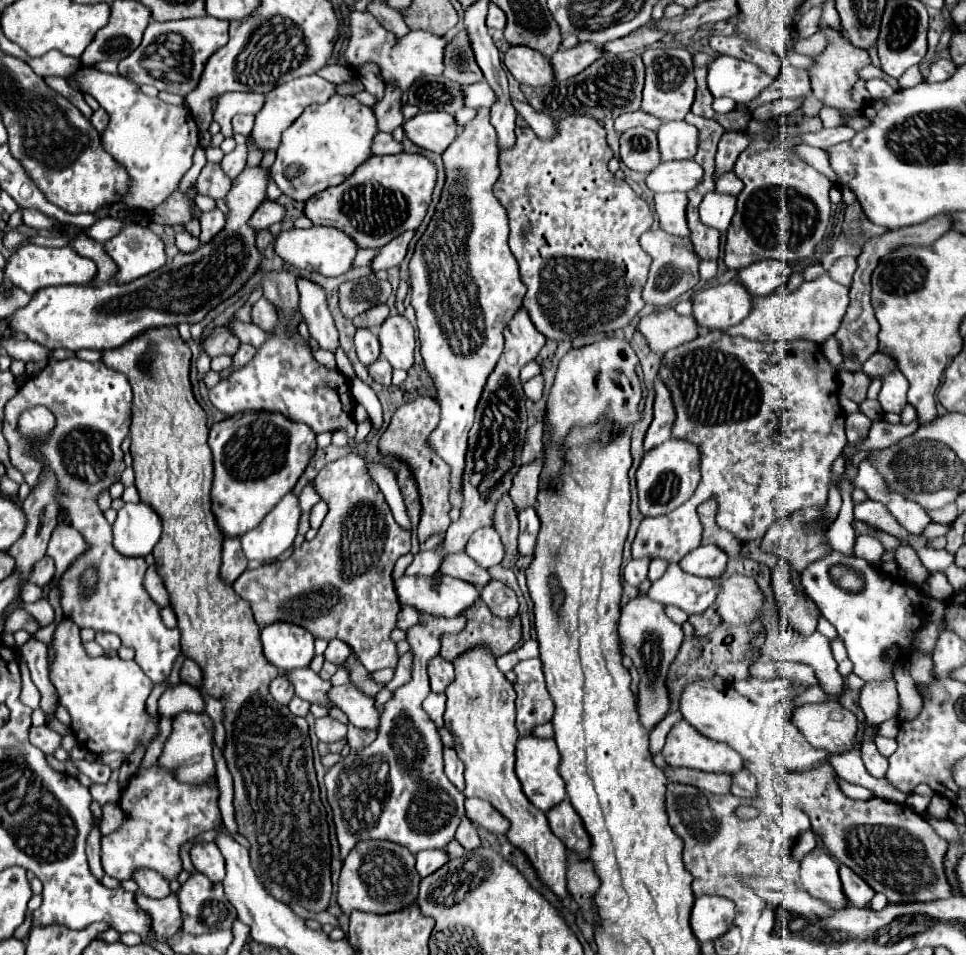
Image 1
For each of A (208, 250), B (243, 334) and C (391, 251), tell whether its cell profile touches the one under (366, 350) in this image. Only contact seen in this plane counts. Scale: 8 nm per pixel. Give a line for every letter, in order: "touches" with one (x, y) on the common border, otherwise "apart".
A: apart
B: apart
C: apart

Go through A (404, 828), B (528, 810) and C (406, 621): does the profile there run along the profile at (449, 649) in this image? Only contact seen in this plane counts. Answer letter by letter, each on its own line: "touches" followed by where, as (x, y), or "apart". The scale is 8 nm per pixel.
A: touches (451, 634)
B: touches (476, 646)
C: apart

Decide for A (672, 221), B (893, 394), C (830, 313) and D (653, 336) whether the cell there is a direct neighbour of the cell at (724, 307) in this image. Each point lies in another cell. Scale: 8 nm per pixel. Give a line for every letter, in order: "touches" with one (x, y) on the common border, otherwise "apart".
A: apart
B: apart
C: touches (744, 318)
D: touches (696, 322)

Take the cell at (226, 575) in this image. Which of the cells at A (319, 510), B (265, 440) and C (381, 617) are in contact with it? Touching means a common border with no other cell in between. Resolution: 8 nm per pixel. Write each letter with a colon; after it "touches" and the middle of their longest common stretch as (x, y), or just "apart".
A: apart
B: touches (232, 536)
C: touches (238, 576)

